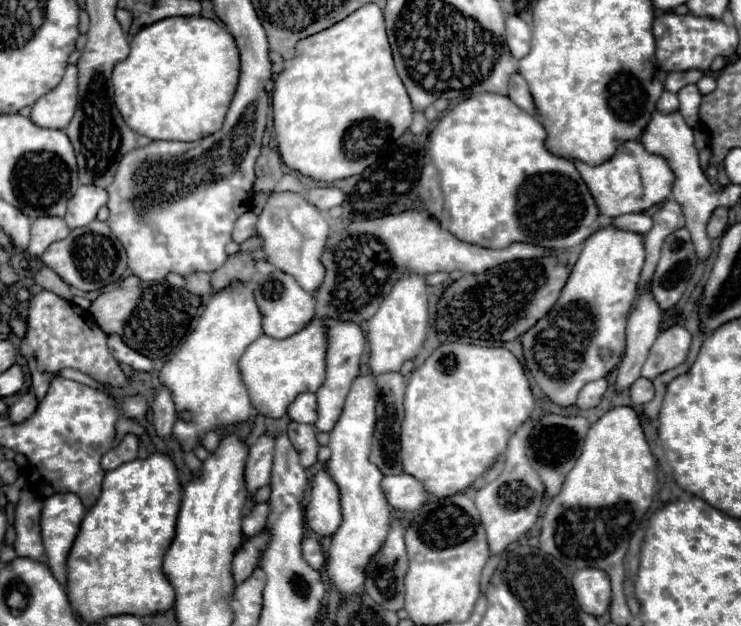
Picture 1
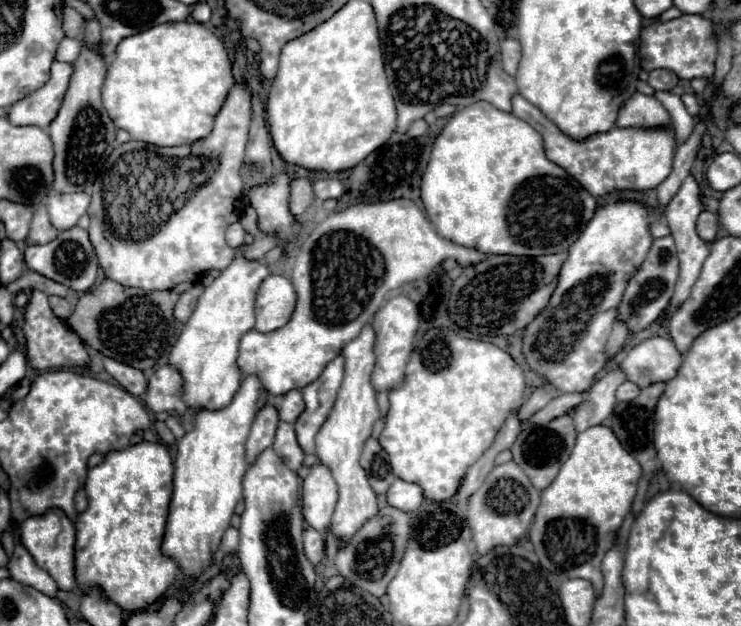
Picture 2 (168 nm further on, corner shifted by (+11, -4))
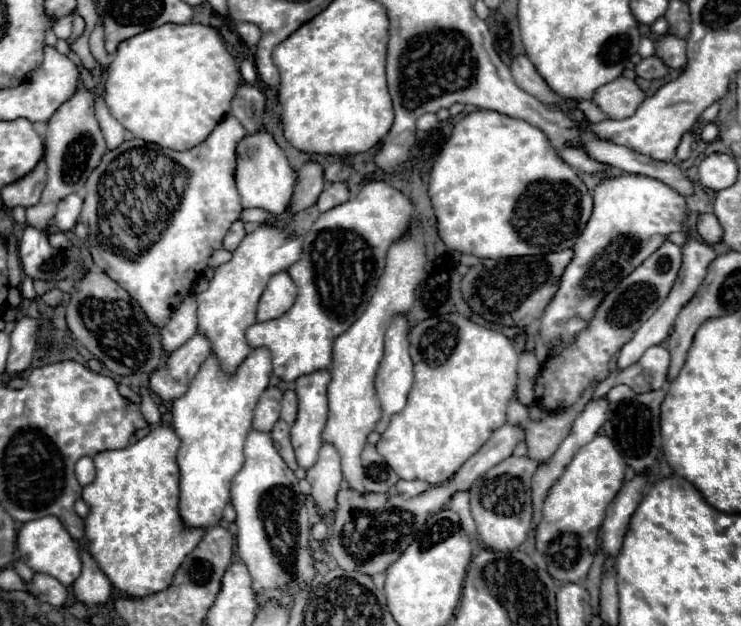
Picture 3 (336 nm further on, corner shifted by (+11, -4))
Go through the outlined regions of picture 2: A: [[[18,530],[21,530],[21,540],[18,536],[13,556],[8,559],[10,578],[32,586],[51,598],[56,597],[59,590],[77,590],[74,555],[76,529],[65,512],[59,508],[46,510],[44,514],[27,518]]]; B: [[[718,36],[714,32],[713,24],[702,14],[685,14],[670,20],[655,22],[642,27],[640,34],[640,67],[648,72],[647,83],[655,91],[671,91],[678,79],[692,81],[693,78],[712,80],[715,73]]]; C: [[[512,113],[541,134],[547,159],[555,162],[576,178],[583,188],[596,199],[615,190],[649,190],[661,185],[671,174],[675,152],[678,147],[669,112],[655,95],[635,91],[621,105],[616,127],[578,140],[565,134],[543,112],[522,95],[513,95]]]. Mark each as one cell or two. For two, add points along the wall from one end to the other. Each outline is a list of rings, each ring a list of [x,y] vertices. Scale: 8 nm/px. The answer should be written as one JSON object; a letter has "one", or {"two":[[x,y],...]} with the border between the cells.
{"A":{"two":[[18,543],[52,577],[59,589]]},"B":{"two":[[648,72],[651,69],[665,68],[670,69],[678,78]]},"C":{"two":[[669,125],[642,127],[616,127]]}}

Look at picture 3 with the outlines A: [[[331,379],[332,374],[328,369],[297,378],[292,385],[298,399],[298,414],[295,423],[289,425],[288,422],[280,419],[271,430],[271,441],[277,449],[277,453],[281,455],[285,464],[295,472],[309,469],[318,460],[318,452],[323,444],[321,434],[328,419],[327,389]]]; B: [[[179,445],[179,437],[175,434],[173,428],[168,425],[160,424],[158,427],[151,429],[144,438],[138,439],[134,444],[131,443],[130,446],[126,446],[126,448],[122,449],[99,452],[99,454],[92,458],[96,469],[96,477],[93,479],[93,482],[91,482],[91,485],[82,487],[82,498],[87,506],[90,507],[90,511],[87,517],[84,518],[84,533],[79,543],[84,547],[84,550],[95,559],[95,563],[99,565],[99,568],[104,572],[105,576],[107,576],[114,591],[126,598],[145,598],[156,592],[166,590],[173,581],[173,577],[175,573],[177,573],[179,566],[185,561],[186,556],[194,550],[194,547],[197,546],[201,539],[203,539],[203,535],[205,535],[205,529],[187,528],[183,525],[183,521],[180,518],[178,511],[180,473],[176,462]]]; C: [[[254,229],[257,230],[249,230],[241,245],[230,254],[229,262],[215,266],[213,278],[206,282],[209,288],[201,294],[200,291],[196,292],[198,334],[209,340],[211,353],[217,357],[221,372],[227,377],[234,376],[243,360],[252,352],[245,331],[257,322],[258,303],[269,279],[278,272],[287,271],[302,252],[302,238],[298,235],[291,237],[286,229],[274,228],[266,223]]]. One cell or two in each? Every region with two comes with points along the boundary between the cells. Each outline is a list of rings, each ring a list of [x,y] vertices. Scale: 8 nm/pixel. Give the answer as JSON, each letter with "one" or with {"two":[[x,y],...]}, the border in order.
{"A":{"two":[[291,425],[289,430],[290,442],[298,466],[301,469]]},"B":"one","C":"one"}

